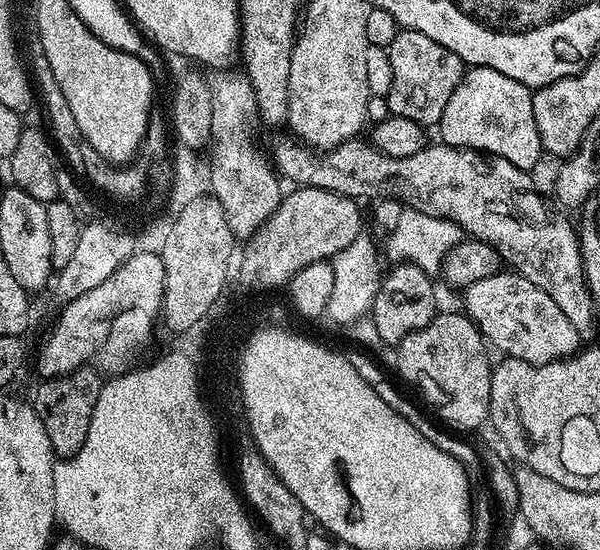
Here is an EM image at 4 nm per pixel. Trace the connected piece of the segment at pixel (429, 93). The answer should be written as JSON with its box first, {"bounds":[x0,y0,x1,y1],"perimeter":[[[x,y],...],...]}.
{"bounds":[385,30,464,128],"perimeter":[[[399,30],[396,41],[389,47],[392,65],[392,85],[385,95],[385,101],[390,106],[391,115],[406,117],[408,121],[416,121],[423,128],[433,128],[444,113],[444,105],[448,105],[448,97],[460,85],[464,74],[462,58],[452,49],[444,49],[425,30]]]}

